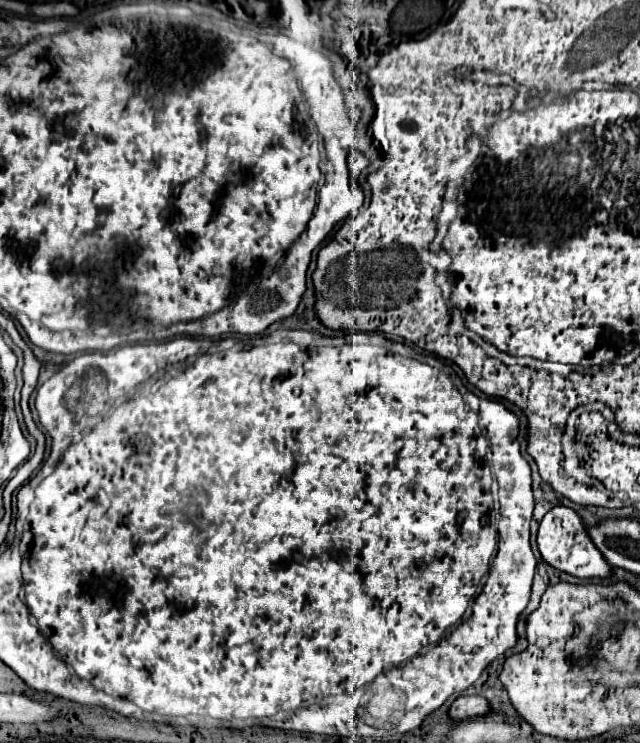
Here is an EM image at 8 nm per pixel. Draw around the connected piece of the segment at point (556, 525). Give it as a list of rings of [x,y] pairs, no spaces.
[[[555,505],[551,511],[545,513],[541,525],[539,525],[539,535],[537,535],[537,545],[539,553],[543,559],[565,573],[571,573],[575,577],[587,579],[587,577],[607,577],[609,575],[609,565],[603,559],[603,555],[597,551],[597,547],[591,543],[591,537],[587,535],[587,527],[581,521],[581,517],[563,505]]]

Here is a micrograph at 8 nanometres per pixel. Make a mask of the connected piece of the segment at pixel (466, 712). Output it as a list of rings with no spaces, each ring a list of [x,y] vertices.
[[[457,697],[453,701],[453,705],[449,707],[449,717],[453,721],[461,721],[461,719],[469,719],[469,717],[477,717],[477,715],[485,715],[489,713],[489,703],[483,697]]]

